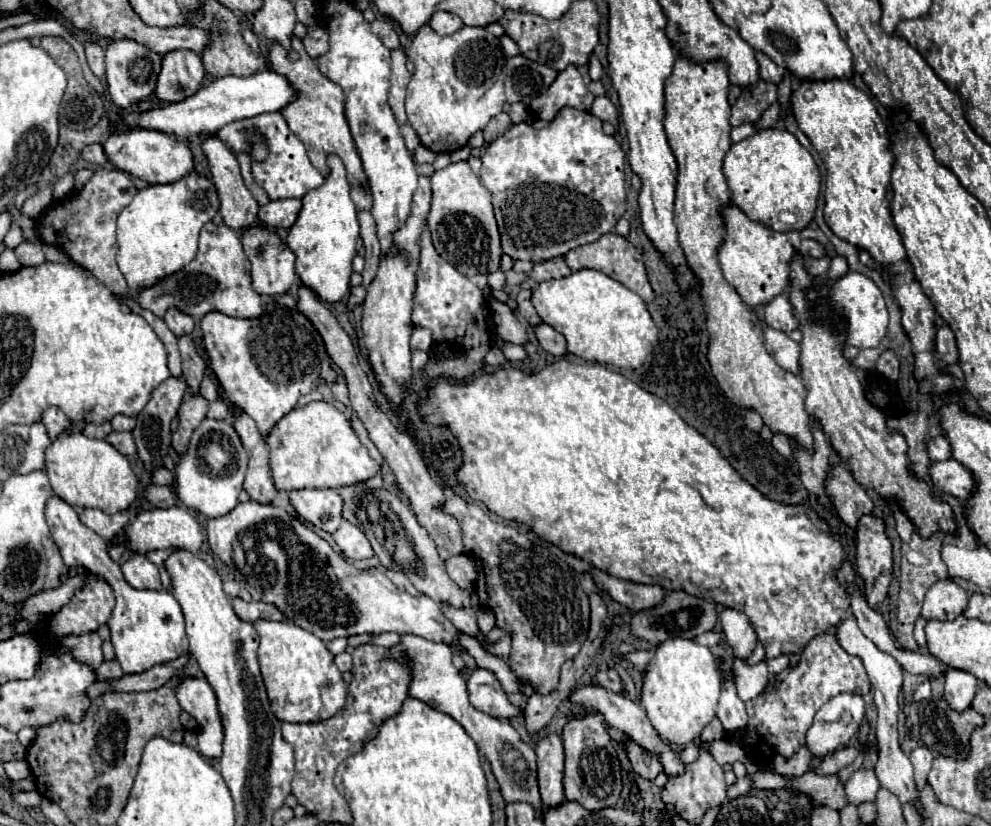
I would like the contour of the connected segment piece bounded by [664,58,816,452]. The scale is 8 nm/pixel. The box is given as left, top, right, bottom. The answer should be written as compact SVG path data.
M686 58L676 60L674 72L666 82L664 128L678 162L674 206L678 242L684 250L688 268L700 282L706 328L710 334L708 362L718 386L736 406L758 412L774 434L786 434L794 444L812 452L812 424L816 424L816 420L804 408L804 396L808 390L800 376L780 368L768 354L764 346L764 328L758 316L726 282L718 262L718 248L726 238L722 210L730 204L730 190L722 174L722 160L732 146L728 88L730 82L724 62L692 64Z

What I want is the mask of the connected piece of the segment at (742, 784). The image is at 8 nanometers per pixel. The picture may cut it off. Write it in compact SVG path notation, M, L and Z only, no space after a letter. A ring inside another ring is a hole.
M744 776L744 778L738 778L736 780L736 784L732 784L732 786L728 786L728 796L726 796L726 800L724 800L724 804L728 804L730 800L734 800L734 798L740 798L740 796L746 796L750 790L754 788L754 782L752 782L752 778L750 776Z

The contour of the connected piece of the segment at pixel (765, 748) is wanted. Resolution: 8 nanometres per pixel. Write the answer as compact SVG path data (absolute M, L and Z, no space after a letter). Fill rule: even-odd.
M832 634L816 636L804 650L802 660L796 668L784 670L776 676L778 686L764 690L756 700L746 702L748 712L748 732L746 740L740 742L738 736L728 736L732 744L744 748L744 752L754 762L766 762L776 754L790 758L806 744L806 732L812 726L816 712L824 702L840 692L854 692L854 694L868 694L870 682L860 658L846 654Z

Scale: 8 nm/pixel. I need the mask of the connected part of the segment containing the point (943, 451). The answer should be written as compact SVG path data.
M942 434L936 436L936 438L932 438L926 448L928 448L928 456L930 456L932 462L936 462L936 460L948 460L950 458L950 444L948 444L948 440Z

